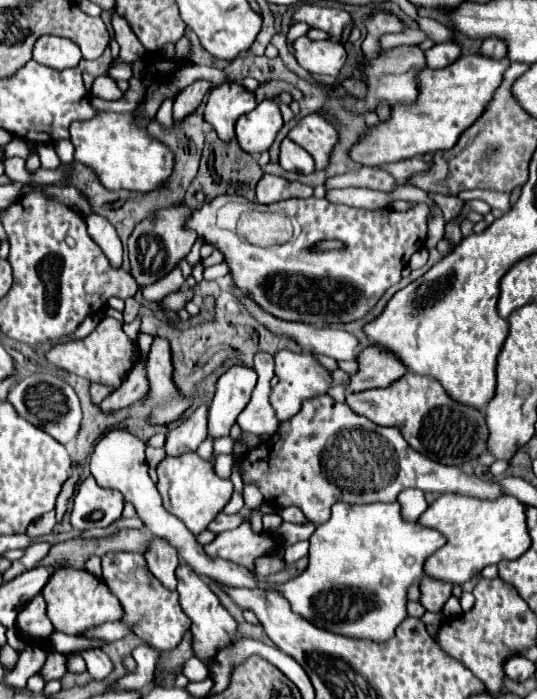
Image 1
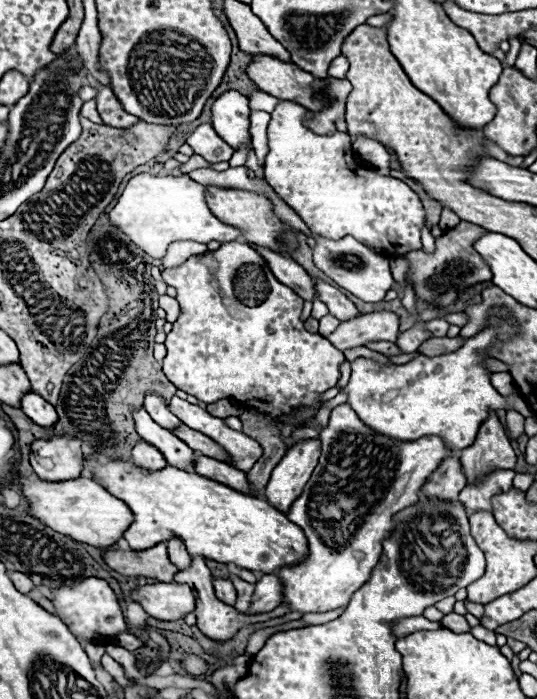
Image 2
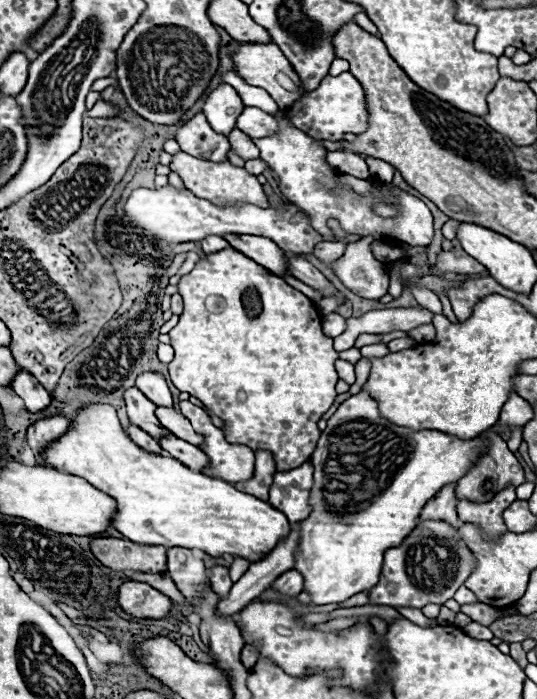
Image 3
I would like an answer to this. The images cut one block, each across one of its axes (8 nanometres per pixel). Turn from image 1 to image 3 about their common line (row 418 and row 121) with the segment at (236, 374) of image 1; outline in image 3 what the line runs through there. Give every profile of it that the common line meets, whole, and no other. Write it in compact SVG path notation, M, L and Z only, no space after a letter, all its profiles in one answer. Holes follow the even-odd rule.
M218 84L214 90L208 92L202 104L202 112L206 114L210 126L220 134L232 132L242 108L244 104L230 84Z

